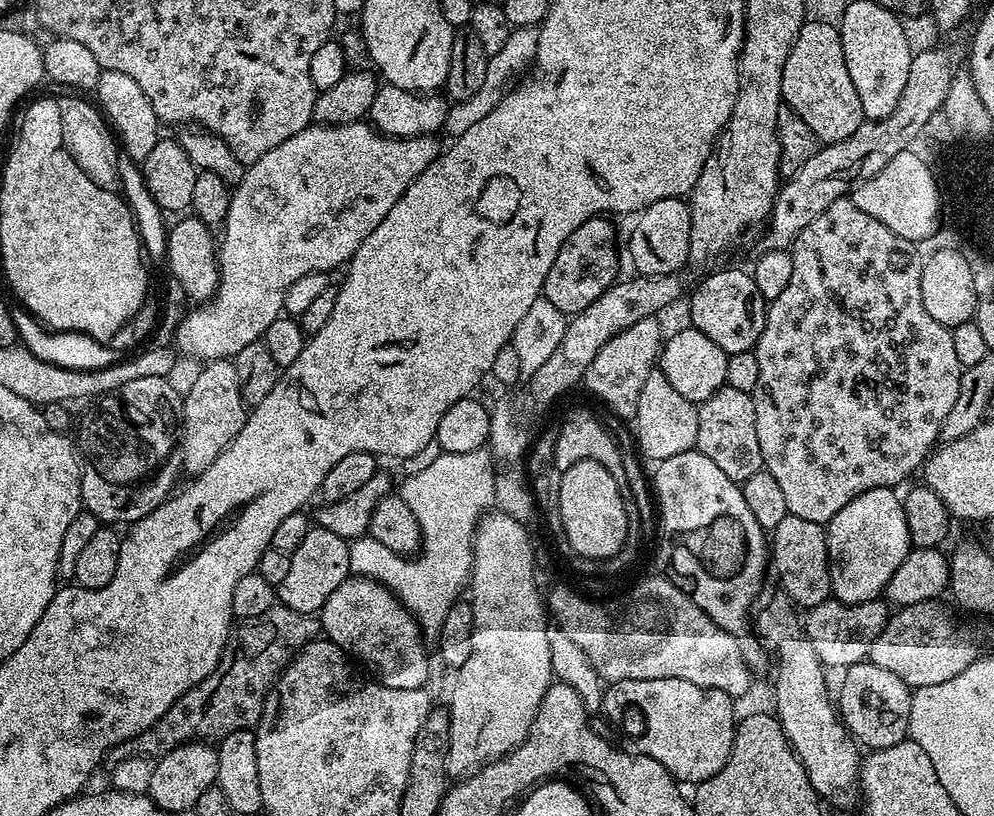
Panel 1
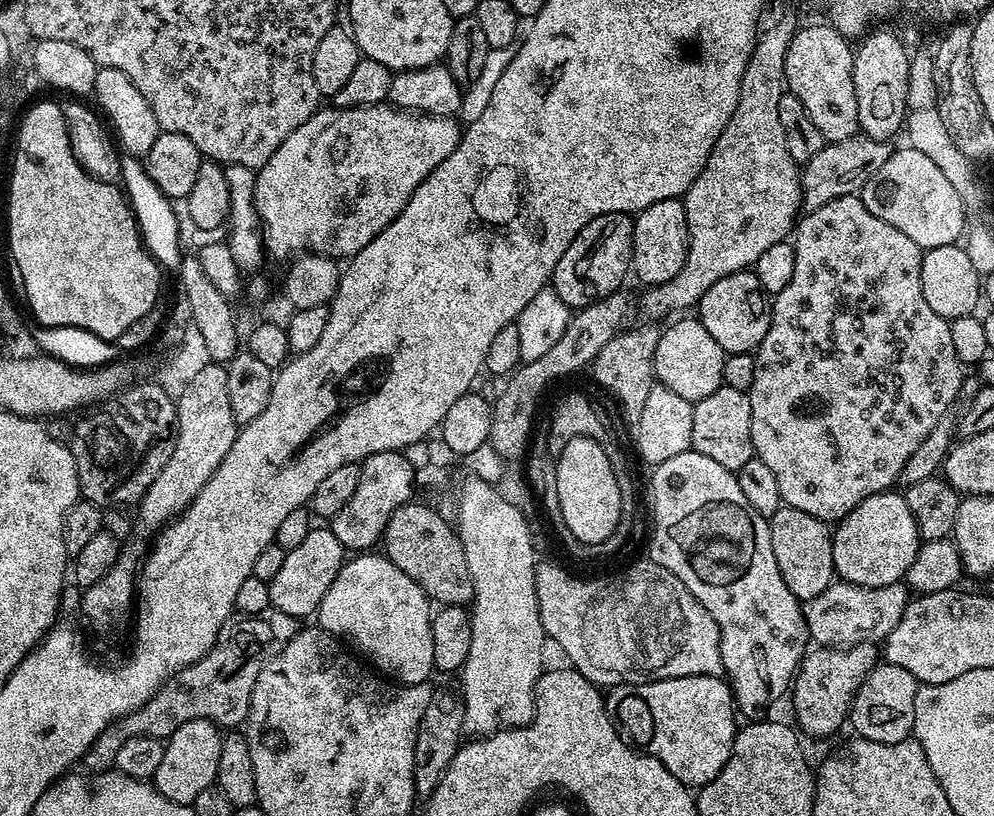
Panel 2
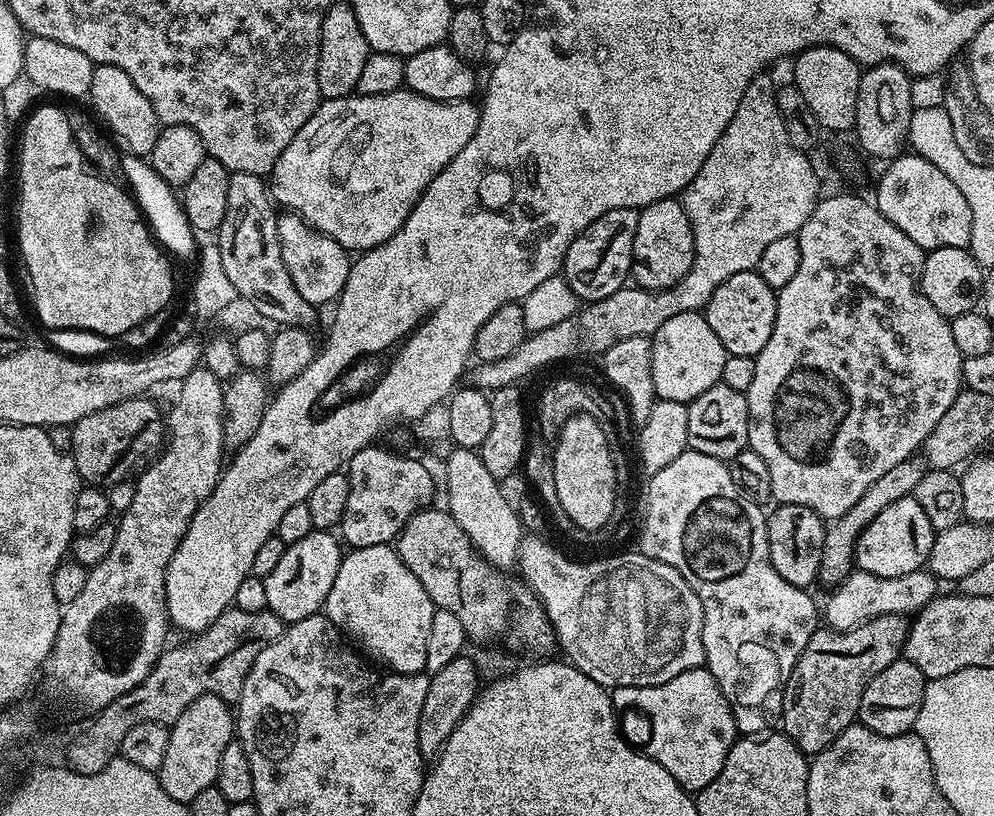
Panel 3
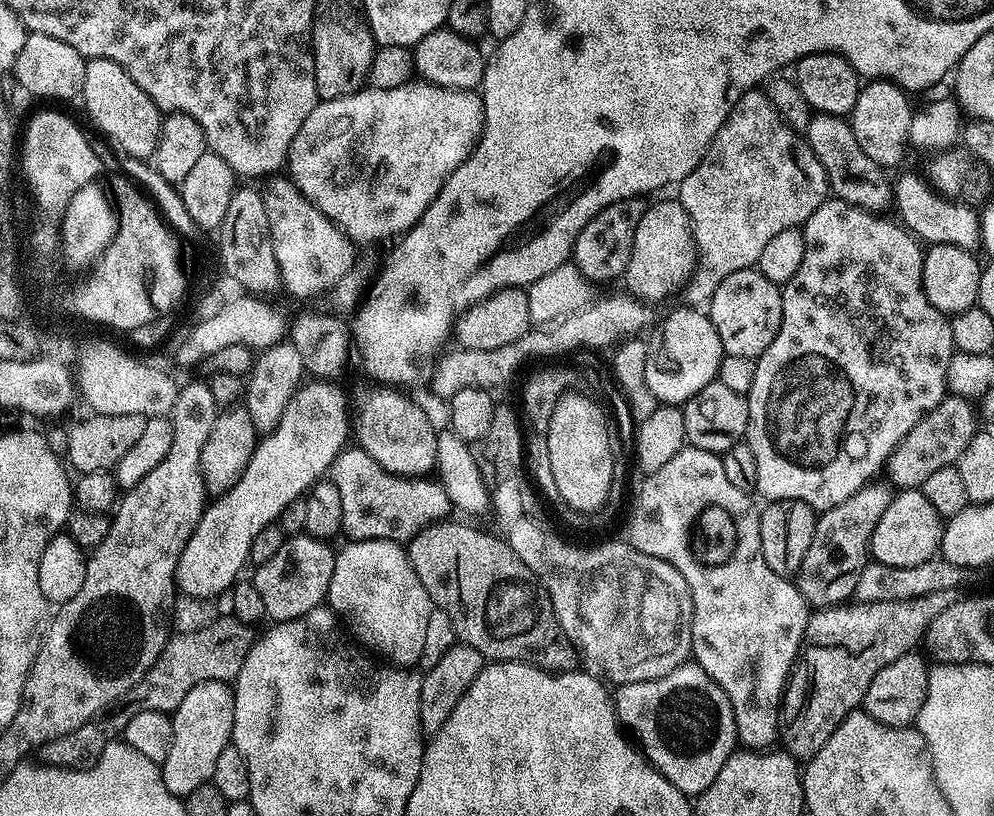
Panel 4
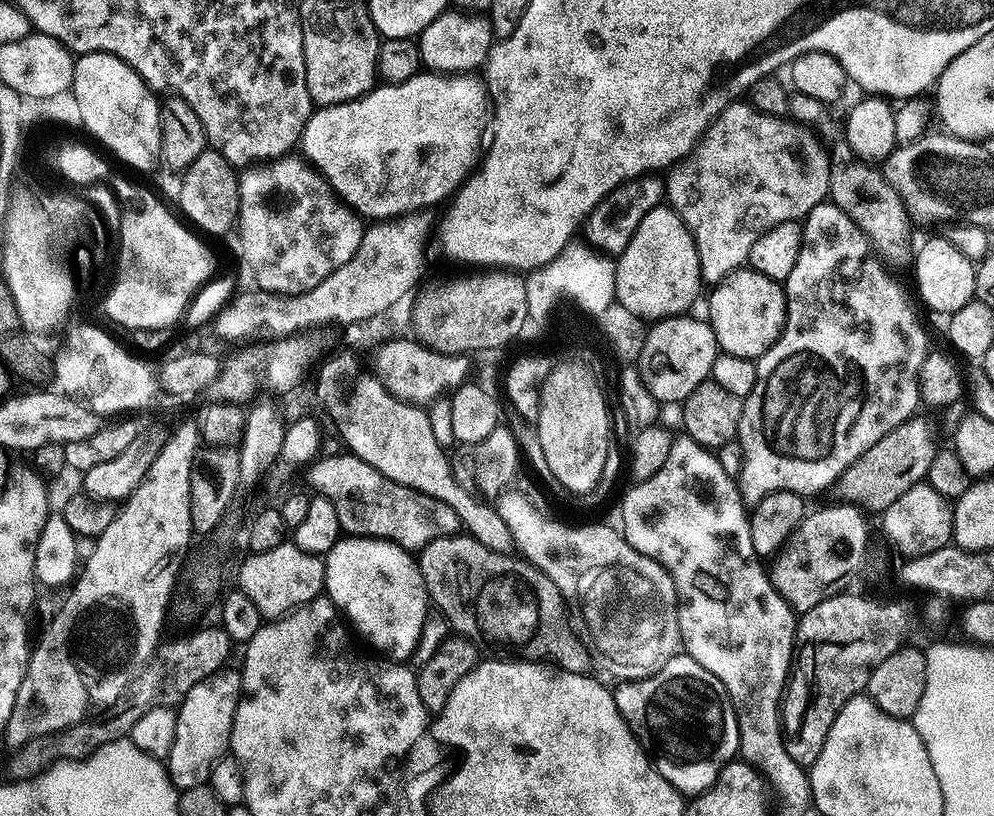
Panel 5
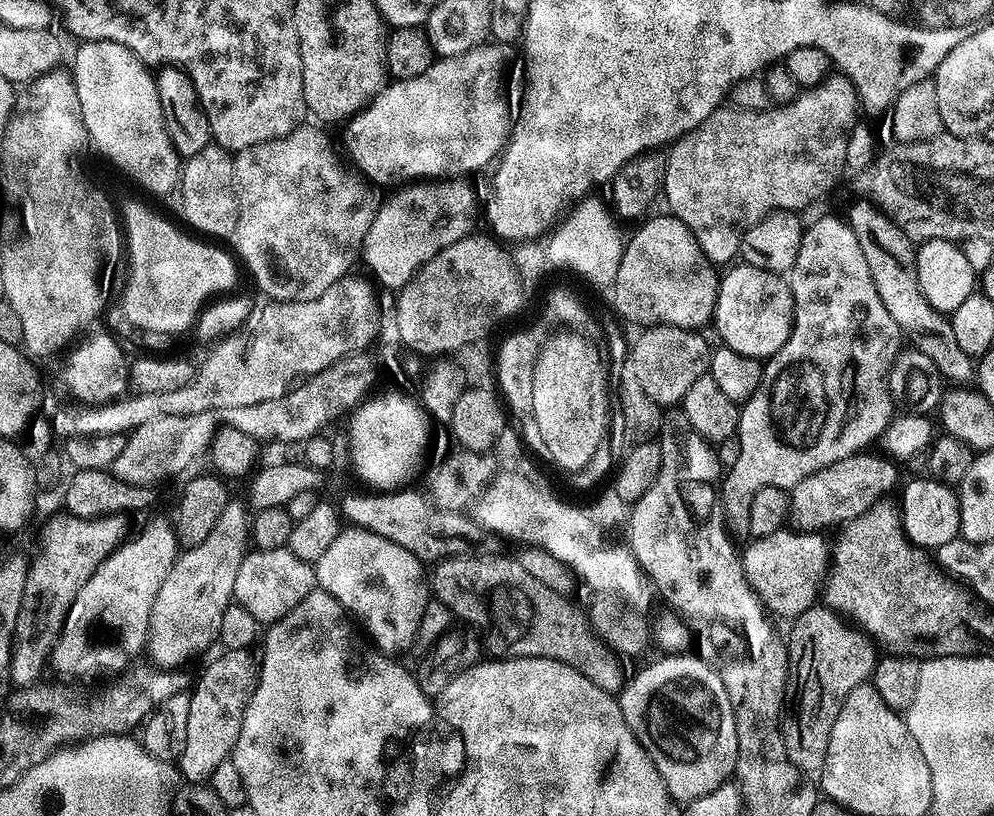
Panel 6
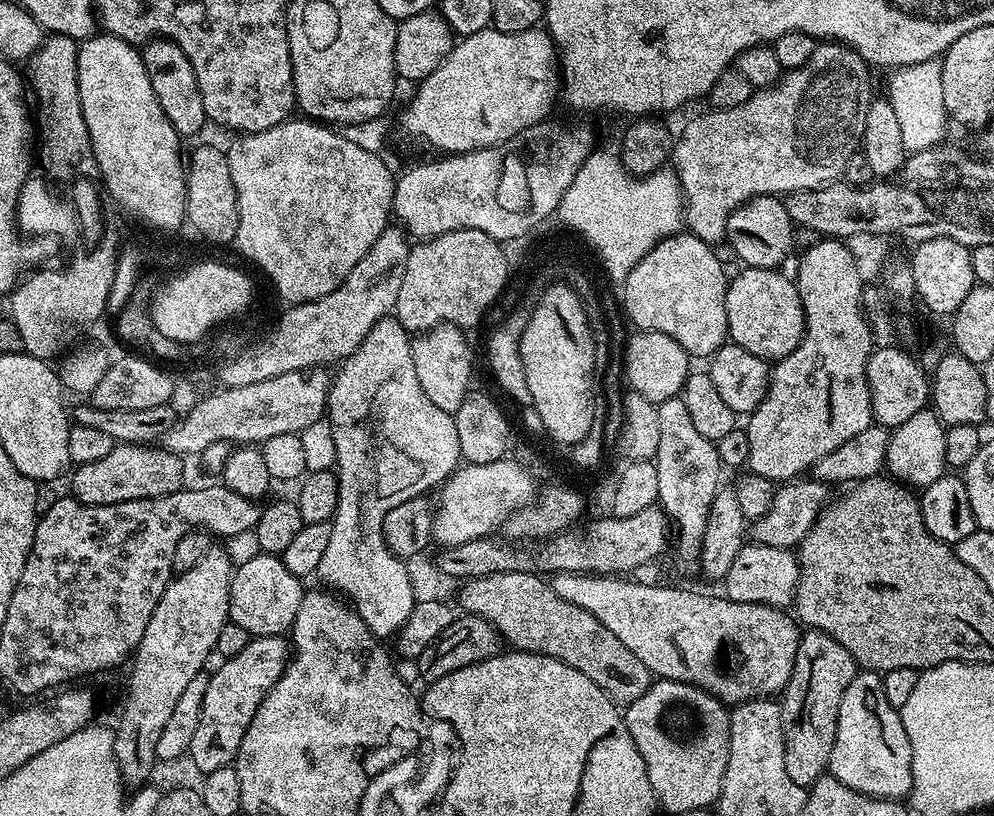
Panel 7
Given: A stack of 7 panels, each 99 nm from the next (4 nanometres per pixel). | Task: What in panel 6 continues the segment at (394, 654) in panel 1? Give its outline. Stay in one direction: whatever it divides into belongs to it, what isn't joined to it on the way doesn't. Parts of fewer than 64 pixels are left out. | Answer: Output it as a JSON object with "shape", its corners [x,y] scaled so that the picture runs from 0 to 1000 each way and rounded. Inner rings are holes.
{"shape":[[[350,645],[342,651],[340,659],[336,659],[335,667],[329,672],[328,679],[324,679],[324,684],[318,686],[316,695],[319,717],[333,728],[346,744],[347,751],[366,763],[365,773],[383,799],[402,801],[398,799],[406,799],[418,790],[419,778],[433,734],[433,716],[429,710],[429,701],[427,706],[428,692],[420,681],[412,679],[412,674],[367,647]]]}

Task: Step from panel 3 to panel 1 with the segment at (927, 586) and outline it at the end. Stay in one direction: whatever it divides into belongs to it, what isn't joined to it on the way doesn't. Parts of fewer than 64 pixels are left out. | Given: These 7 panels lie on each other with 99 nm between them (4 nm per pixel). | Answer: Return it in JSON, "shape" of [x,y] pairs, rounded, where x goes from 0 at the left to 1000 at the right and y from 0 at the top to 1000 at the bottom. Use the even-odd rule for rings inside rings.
{"shape":[[[834,733],[823,743],[812,746],[807,768],[819,801],[823,801],[826,814],[833,819],[853,819],[864,814],[877,798],[879,782],[887,777],[893,765],[895,745],[888,734],[872,735],[866,740],[848,740],[846,735]]]}

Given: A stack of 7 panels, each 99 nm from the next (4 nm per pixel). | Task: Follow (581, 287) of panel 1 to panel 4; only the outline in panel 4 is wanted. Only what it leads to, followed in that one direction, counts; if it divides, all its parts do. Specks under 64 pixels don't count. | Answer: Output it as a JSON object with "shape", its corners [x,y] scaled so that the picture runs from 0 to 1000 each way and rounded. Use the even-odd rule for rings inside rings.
{"shape":[[[648,243],[623,245],[620,250],[610,252],[589,277],[586,287],[581,287],[575,314],[580,333],[589,344],[627,339],[638,301],[638,282],[642,282],[642,272],[646,272],[646,262],[652,252],[653,246]]]}

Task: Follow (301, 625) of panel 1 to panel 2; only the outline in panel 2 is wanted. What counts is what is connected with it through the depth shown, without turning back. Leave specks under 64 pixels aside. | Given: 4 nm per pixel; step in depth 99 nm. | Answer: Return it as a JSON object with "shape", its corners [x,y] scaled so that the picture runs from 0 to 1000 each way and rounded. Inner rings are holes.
{"shape":[[[277,748],[265,750],[263,755],[238,754],[230,757],[223,767],[217,789],[203,808],[184,819],[174,832],[166,833],[161,844],[139,870],[99,900],[82,929],[84,940],[89,940],[93,949],[110,945],[116,938],[119,919],[127,904],[168,904],[175,900],[175,895],[179,895],[179,890],[192,882],[210,881],[225,895],[244,888],[249,880],[256,836],[264,816],[280,803],[290,790],[290,786],[298,779],[299,773],[299,756]]]}

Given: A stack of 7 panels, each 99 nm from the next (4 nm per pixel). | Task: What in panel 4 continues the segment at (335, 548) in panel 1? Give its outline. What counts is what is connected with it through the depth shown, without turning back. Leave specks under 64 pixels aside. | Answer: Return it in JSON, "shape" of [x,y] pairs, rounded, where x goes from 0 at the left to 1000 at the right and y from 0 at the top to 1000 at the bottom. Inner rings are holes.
{"shape":[[[309,654],[290,657],[284,674],[272,689],[257,697],[258,707],[253,707],[252,713],[264,732],[266,752],[271,761],[295,760],[327,739],[338,688],[334,669]]]}

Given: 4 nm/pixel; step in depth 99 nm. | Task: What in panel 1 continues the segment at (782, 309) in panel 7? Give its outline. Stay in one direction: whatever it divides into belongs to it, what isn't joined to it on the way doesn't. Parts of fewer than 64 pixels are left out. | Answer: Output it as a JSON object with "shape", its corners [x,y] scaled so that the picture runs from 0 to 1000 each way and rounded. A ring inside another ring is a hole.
{"shape":[[[728,328],[725,333],[715,333],[711,335],[713,338],[701,350],[696,363],[696,374],[692,377],[696,386],[695,401],[710,409],[714,419],[726,424],[726,429],[733,434],[758,430],[769,403],[771,369],[767,360],[763,360],[756,332]]]}

